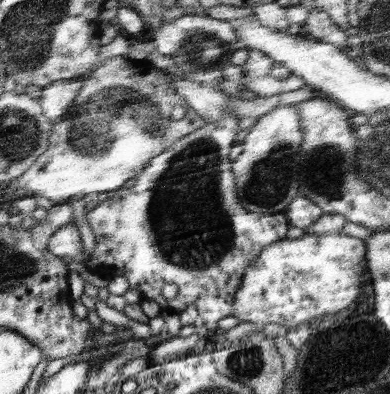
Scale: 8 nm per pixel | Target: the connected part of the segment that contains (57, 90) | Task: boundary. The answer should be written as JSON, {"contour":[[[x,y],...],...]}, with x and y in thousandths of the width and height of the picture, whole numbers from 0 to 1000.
{"contour":[[[159,203],[105,226],[100,259],[128,312],[144,317],[167,299],[190,269],[210,218],[210,203]]]}

